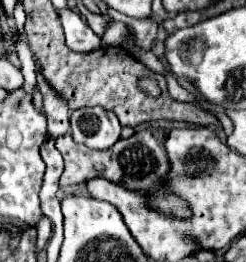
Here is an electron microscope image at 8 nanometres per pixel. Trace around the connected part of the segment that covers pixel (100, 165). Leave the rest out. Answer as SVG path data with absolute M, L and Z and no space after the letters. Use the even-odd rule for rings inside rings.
M145 128L135 132L127 140L115 142L107 150L93 150L83 144L75 144L69 134L57 140L57 150L63 154L64 170L61 174L61 186L69 184L85 183L87 180L101 176L111 182L121 182L121 186L127 186L131 190L143 190L151 196L151 206L157 210L163 210L165 214L175 214L179 218L187 218L187 204L181 198L175 198L171 192L163 186L163 176L169 170L169 162L163 150L163 142L167 138L169 130L159 128Z

